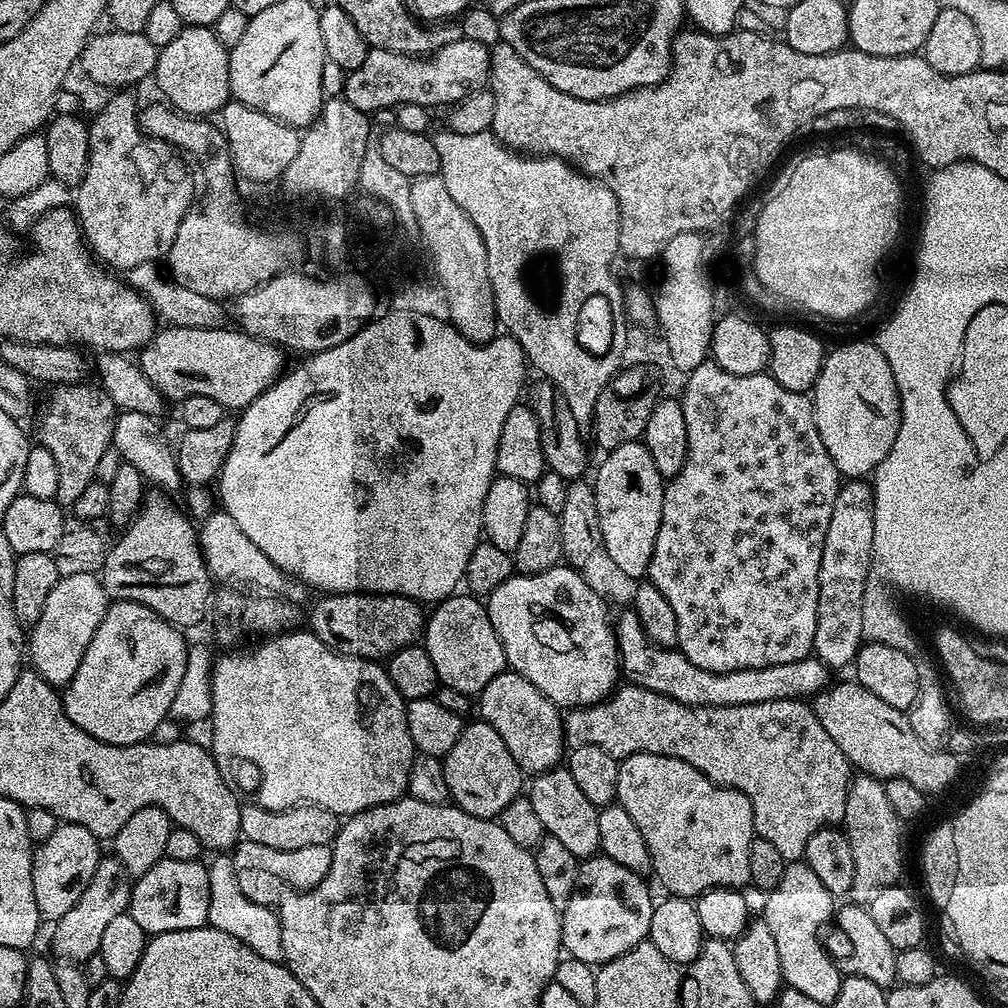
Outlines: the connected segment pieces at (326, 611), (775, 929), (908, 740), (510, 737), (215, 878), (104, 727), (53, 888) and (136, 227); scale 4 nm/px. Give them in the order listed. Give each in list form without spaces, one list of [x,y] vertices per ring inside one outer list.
[[[334,592],[319,598],[321,600],[308,616],[307,627],[326,647],[343,656],[384,662],[398,650],[415,645],[421,639],[426,612],[408,596],[388,596],[384,592]]]
[[[788,862],[784,865],[782,882],[763,897],[764,912],[762,918],[774,934],[778,945],[778,962],[782,962],[783,983],[794,990],[802,990],[814,1002],[831,1006],[838,998],[842,973],[832,959],[829,949],[820,945],[820,927],[831,921],[834,916],[834,897],[826,886],[803,862]]]
[[[833,683],[811,701],[818,722],[838,742],[838,750],[848,759],[853,769],[883,781],[906,778],[926,794],[944,792],[956,780],[961,761],[947,750],[927,748],[910,730],[907,715],[901,709],[882,702],[862,685]]]
[[[505,670],[486,682],[478,694],[479,700],[479,719],[498,730],[502,742],[506,742],[521,770],[539,774],[561,763],[566,752],[562,712],[550,698],[546,698],[546,694],[542,694],[542,690],[538,690],[538,686],[534,686],[534,682],[522,678],[522,674]]]
[[[220,854],[217,856],[220,857],[213,864],[207,865],[208,881],[210,882],[208,924],[238,938],[238,942],[250,946],[250,950],[254,950],[254,954],[258,954],[275,964],[281,963],[284,951],[282,950],[282,930],[280,929],[279,915],[269,905],[252,902],[246,898],[246,895],[239,890],[238,882],[235,880],[231,855]]]
[[[117,600],[109,603],[106,614],[102,618],[94,638],[90,638],[90,646],[86,646],[86,654],[82,654],[82,662],[78,666],[78,674],[74,674],[71,685],[65,687],[62,692],[64,712],[70,718],[70,722],[74,722],[74,726],[78,726],[86,734],[90,734],[107,744],[145,743],[151,737],[154,728],[163,720],[169,719],[170,702],[174,702],[174,694],[178,690],[178,682],[182,682],[182,673],[186,670],[186,654],[188,653],[189,641],[187,639],[184,640],[184,636],[185,633],[181,629],[170,622],[166,622],[154,610],[150,610],[144,604],[130,602],[129,600]]]
[[[61,823],[50,834],[50,838],[39,841],[32,854],[32,881],[34,882],[34,902],[38,902],[38,910],[45,921],[55,922],[66,910],[82,898],[82,890],[90,886],[90,878],[94,878],[94,870],[98,866],[102,849],[101,841],[90,830],[77,824]]]
[[[128,90],[117,91],[109,99],[108,103],[106,103],[106,106],[103,106],[99,112],[91,117],[90,123],[88,124],[88,162],[83,165],[82,172],[84,172],[84,177],[81,178],[80,185],[75,185],[74,188],[74,215],[79,223],[83,239],[86,241],[87,247],[109,269],[121,268],[121,270],[127,270],[134,266],[142,266],[142,262],[163,261],[172,248],[174,238],[178,234],[178,226],[182,226],[182,218],[187,214],[188,209],[193,207],[194,197],[198,192],[197,181],[196,184],[192,181],[192,172],[188,169],[189,161],[173,145],[167,144],[165,140],[156,140],[152,136],[146,136],[140,131],[140,125],[138,123],[138,103],[136,104],[135,98],[130,93],[131,91]]]

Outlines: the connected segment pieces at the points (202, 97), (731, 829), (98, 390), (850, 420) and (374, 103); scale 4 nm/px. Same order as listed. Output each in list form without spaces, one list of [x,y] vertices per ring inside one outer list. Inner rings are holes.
[[[185,26],[156,57],[154,81],[165,101],[185,116],[211,117],[228,103],[229,49],[218,42],[215,31],[208,26]],[[212,112],[212,113],[211,113]]]
[[[636,752],[619,761],[616,800],[634,818],[650,850],[655,879],[664,883],[665,893],[695,898],[712,888],[743,889],[750,881],[750,846],[754,839],[752,803],[737,788],[722,788],[706,778],[693,764],[673,756]]]
[[[92,382],[66,384],[55,389],[40,416],[39,447],[54,454],[58,465],[58,494],[56,503],[70,506],[82,495],[86,486],[96,479],[95,470],[102,454],[113,447],[112,435],[118,409],[104,389]]]
[[[875,343],[869,344],[844,344],[841,348],[836,348],[827,353],[824,358],[824,364],[820,368],[820,373],[816,379],[816,383],[810,389],[810,399],[812,401],[812,413],[816,419],[818,426],[818,434],[822,438],[822,446],[826,446],[826,450],[830,454],[830,458],[834,462],[834,466],[844,478],[864,478],[875,473],[876,467],[879,466],[886,458],[886,454],[890,454],[890,446],[894,446],[894,438],[900,429],[900,392],[896,388],[894,382],[894,374],[890,370],[890,362],[883,354],[880,353],[879,347]]]
[[[465,38],[452,40],[449,44],[441,43],[437,52],[418,56],[369,47],[362,66],[347,73],[342,96],[350,102],[350,106],[365,114],[373,114],[380,108],[396,110],[404,103],[452,106],[472,92],[483,89],[489,83],[491,67],[489,45]]]

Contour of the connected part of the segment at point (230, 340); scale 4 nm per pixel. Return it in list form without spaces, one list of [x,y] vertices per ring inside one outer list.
[[[223,326],[215,328],[165,327],[157,331],[152,341],[145,344],[139,353],[140,369],[146,374],[146,378],[150,378],[150,382],[160,391],[165,401],[179,402],[185,400],[190,394],[206,394],[206,398],[214,398],[214,402],[218,402],[226,410],[232,410],[232,408],[243,410],[280,379],[286,368],[284,365],[286,352],[279,344],[271,344],[269,340],[260,340],[243,330],[235,331],[231,332]]]

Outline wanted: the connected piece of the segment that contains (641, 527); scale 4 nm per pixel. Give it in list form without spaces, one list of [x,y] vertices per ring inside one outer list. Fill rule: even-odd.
[[[642,442],[623,444],[611,449],[596,472],[594,487],[598,502],[598,522],[602,526],[602,549],[615,565],[639,581],[647,577],[654,542],[662,522],[662,498],[666,487],[650,450]]]

